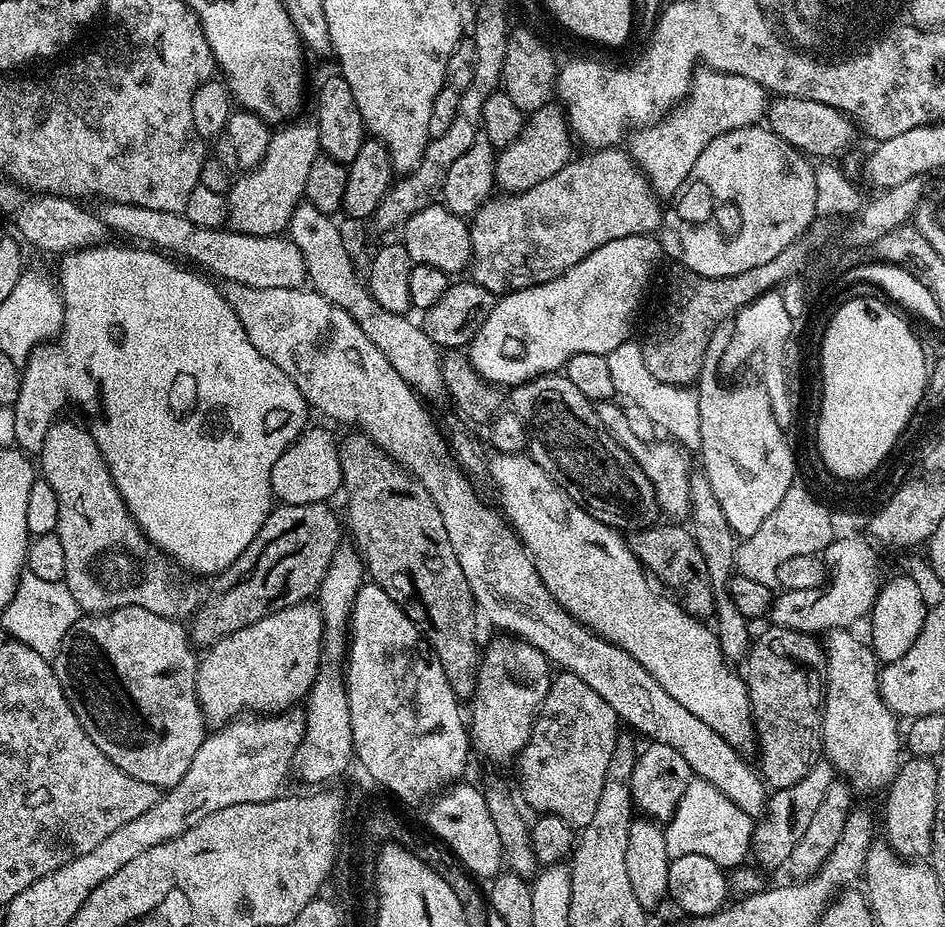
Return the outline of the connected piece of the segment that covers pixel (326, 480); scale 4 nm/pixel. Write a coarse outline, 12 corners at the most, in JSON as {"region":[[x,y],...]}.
{"region":[[305,427],[274,462],[280,504],[322,504],[342,488],[337,437]]}

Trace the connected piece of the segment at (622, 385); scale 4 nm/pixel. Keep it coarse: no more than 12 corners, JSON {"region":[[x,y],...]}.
{"region":[[643,347],[607,355],[617,395],[689,451],[701,446],[698,394],[662,382]]}

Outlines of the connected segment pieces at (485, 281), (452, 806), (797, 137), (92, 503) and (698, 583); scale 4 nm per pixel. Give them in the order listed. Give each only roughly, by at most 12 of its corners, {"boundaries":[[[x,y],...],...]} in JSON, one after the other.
{"boundaries":[[[617,146],[470,220],[493,294],[655,233],[661,201]],[[465,782],[427,801],[435,839],[473,877],[505,867],[486,798]],[[776,96],[766,124],[809,158],[836,158],[858,136],[851,116]],[[43,429],[81,613],[191,617],[198,592],[130,514],[92,433]],[[657,522],[631,533],[645,572],[690,616],[713,615],[706,561],[691,531]]]}

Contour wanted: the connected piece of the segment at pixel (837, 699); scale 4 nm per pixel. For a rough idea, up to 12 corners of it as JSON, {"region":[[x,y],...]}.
{"region":[[826,640],[822,752],[857,793],[887,789],[902,728],[875,652]]}

